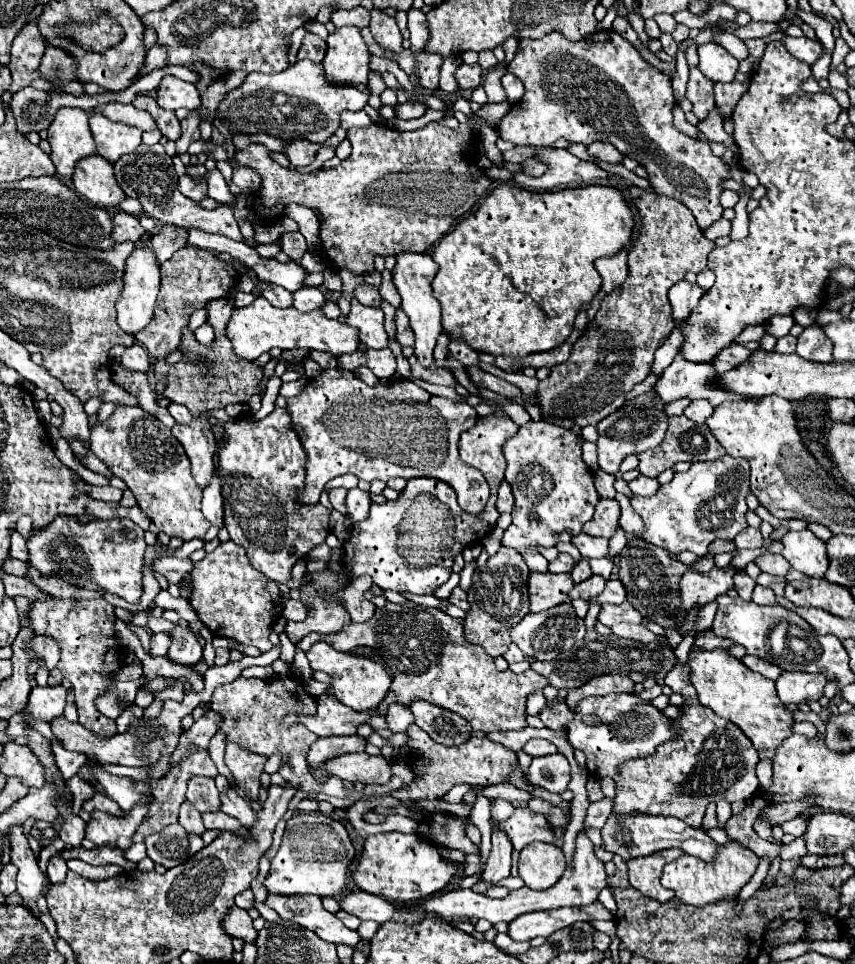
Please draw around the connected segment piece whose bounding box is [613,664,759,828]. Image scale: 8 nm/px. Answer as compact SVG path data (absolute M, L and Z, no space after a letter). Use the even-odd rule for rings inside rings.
M689 664L675 666L665 676L665 684L685 698L681 706L683 716L673 722L681 734L677 734L677 738L671 738L667 744L657 746L649 758L637 758L621 766L617 778L613 778L613 812L675 816L685 824L699 828L709 802L747 800L757 792L759 780L755 776L755 764L759 756L751 740L737 724L719 718L713 710L697 702L697 692L689 682Z

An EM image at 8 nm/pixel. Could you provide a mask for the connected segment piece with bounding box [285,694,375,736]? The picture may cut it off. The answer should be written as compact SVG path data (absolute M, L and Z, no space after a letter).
M321 694L317 704L315 716L287 716L285 724L291 726L297 720L303 722L307 730L311 730L317 736L331 736L331 734L355 734L357 726L363 724L367 718L375 716L373 712L357 712L347 706L343 706L337 698Z

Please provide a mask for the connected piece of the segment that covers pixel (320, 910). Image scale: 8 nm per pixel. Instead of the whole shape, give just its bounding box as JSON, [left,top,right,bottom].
[267,894,361,948]

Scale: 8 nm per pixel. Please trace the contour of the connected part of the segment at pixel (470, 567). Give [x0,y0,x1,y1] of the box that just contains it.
[459,560,477,590]

